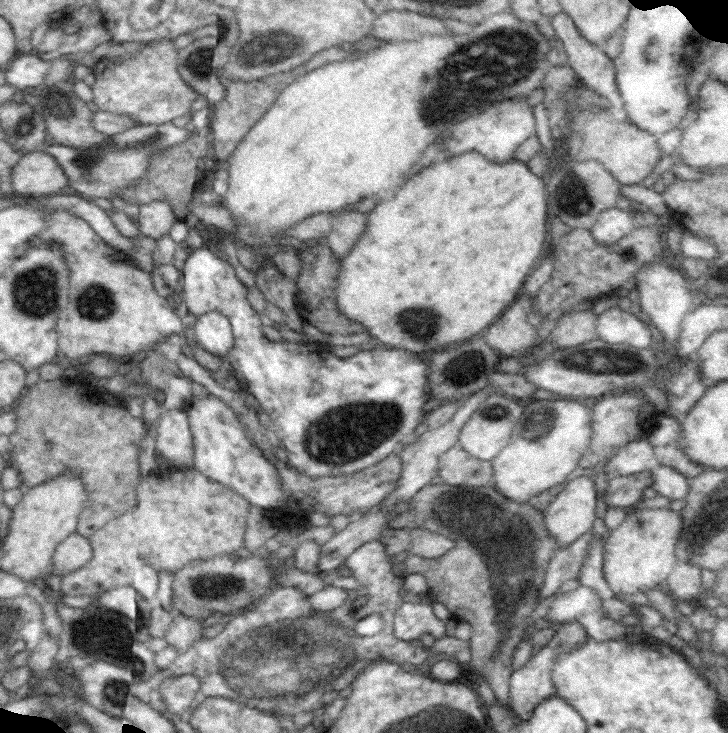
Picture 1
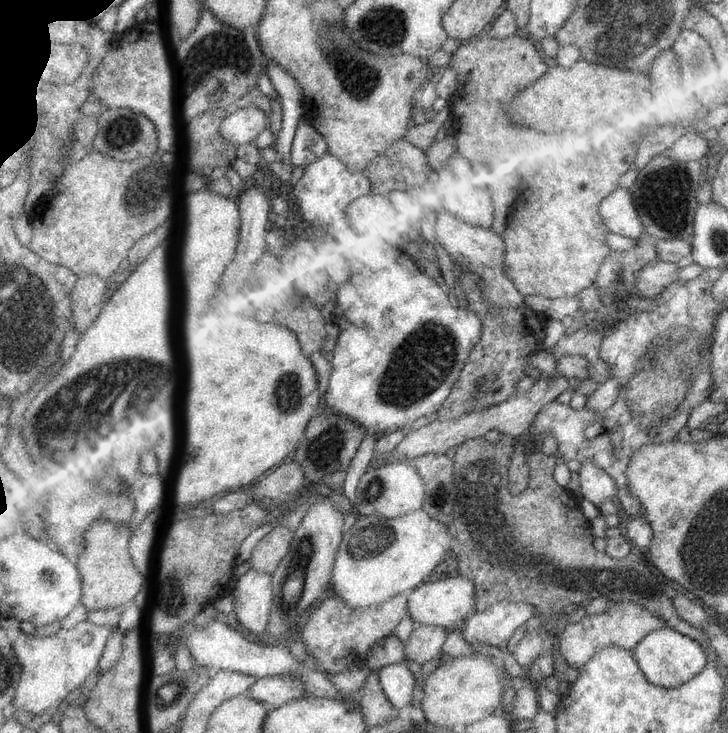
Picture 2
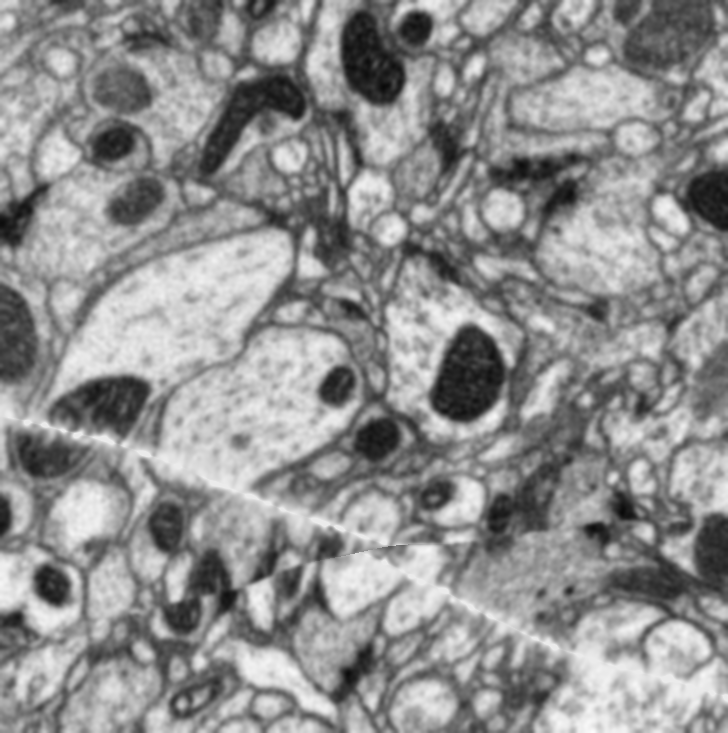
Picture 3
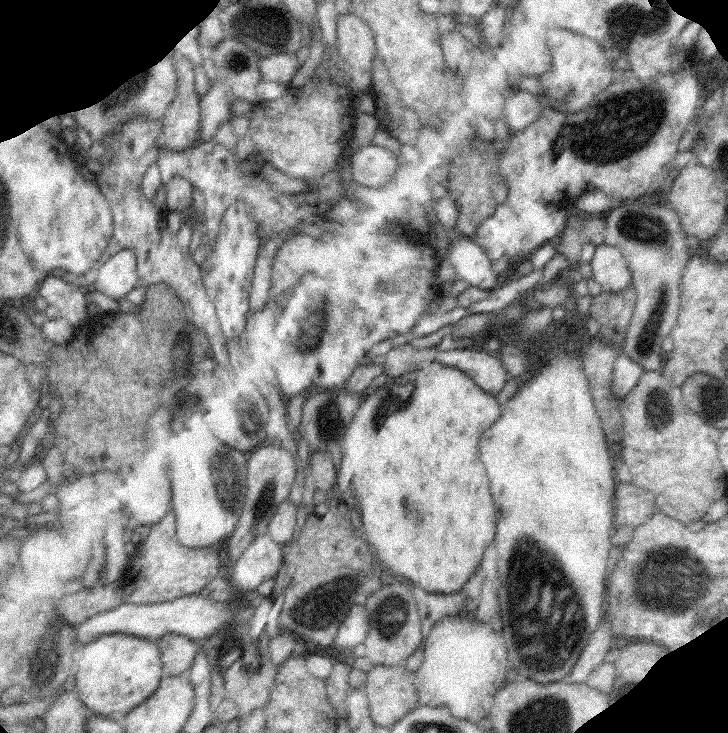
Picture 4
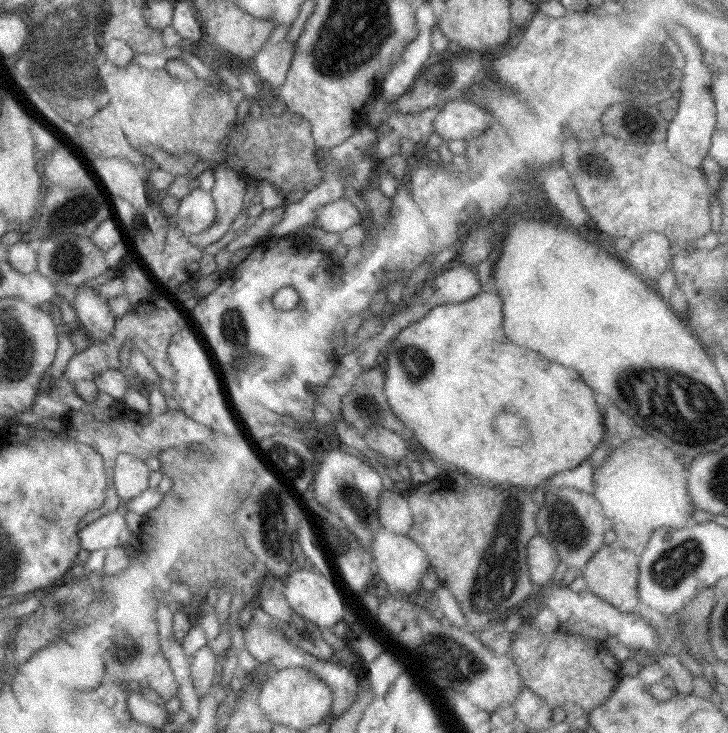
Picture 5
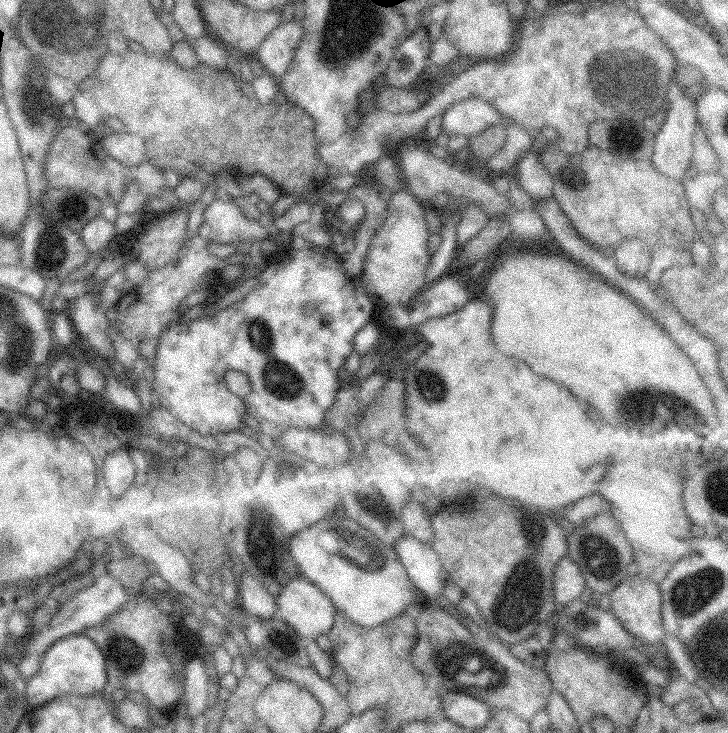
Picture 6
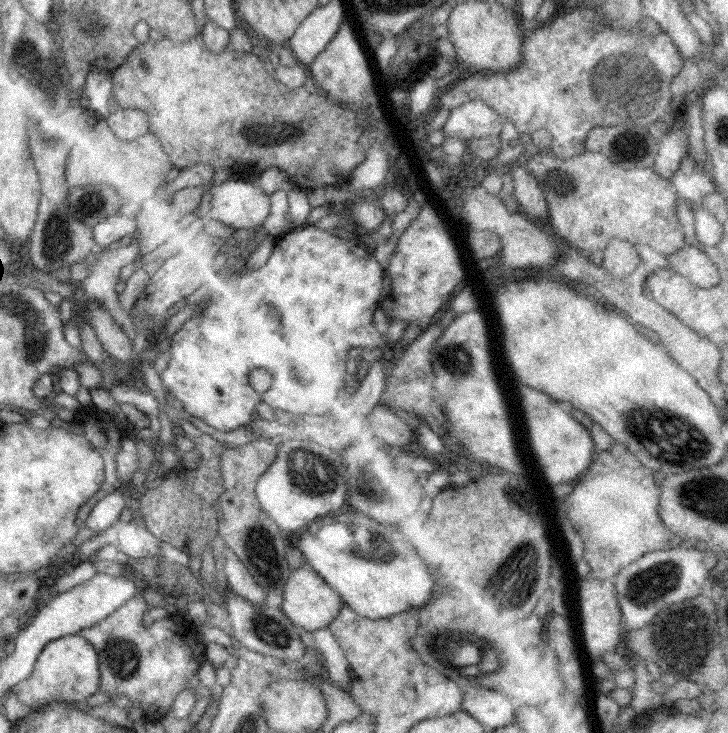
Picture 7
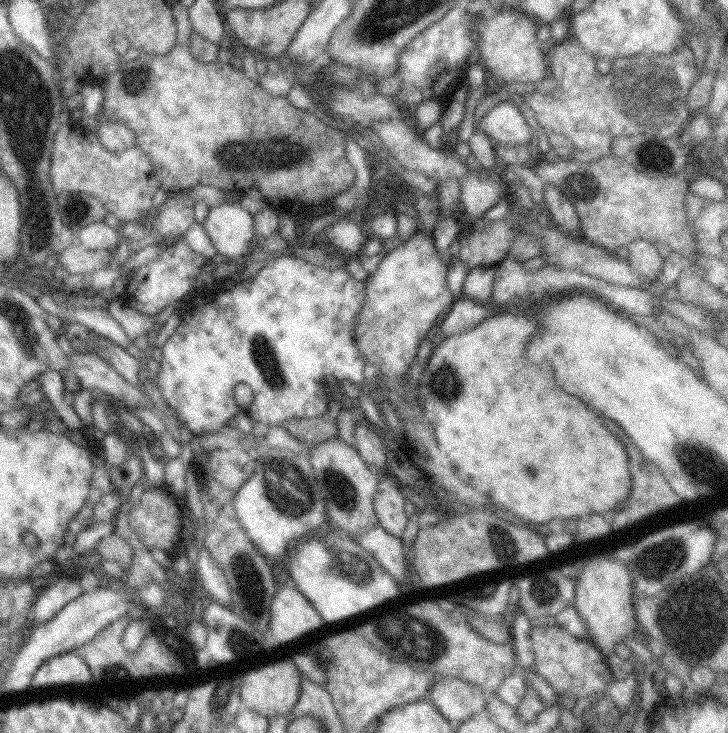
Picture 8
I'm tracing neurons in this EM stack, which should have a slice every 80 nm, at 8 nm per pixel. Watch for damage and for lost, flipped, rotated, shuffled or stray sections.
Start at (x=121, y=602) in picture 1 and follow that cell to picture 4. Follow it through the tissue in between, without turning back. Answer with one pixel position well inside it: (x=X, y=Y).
(x=279, y=68)

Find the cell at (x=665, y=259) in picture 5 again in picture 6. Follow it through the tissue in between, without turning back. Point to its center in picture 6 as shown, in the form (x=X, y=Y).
(x=633, y=258)

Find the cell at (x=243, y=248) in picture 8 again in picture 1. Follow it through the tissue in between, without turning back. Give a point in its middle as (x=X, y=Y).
(x=173, y=441)

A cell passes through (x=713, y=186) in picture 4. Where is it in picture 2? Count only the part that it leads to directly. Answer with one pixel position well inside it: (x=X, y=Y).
(x=238, y=2)

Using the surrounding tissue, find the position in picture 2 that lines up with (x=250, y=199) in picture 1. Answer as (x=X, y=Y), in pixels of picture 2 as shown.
(x=222, y=217)

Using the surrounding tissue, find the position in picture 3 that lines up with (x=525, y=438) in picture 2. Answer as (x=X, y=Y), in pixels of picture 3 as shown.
(x=580, y=447)

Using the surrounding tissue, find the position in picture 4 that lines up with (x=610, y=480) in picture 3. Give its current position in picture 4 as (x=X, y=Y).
(x=135, y=305)

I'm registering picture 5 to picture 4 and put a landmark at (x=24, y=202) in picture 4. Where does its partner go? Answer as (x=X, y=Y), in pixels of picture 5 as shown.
(x=16, y=504)

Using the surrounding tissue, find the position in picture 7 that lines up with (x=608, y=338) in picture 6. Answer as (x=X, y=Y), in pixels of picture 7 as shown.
(x=597, y=347)

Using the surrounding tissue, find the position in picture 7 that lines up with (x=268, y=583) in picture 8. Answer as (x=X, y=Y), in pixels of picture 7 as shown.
(x=284, y=565)

